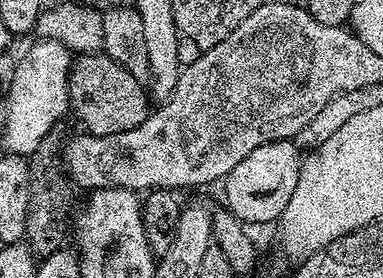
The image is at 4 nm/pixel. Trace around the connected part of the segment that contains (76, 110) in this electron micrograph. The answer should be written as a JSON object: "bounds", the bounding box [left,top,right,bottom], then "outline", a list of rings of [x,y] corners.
{"bounds":[69,54,151,136],"outline":[[[81,54],[69,70],[69,107],[88,135],[106,136],[135,130],[139,122],[149,117],[151,100],[146,85],[127,74],[119,62],[104,54]]]}

